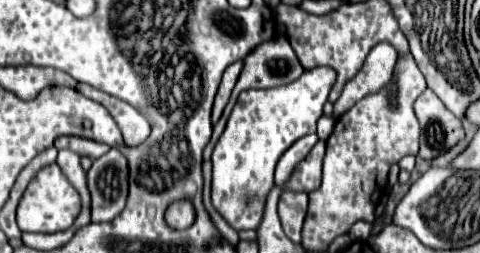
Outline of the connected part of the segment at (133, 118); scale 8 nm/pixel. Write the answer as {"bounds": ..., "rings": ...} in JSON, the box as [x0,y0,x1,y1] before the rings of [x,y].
{"bounds":[76,83,150,145],"rings":[[[78,83],[76,89],[84,97],[88,97],[88,99],[100,103],[100,105],[104,105],[110,111],[112,119],[120,127],[120,133],[122,133],[126,145],[140,145],[150,135],[148,121],[132,105],[128,105],[128,103],[124,103],[124,101],[108,95],[108,93],[102,93],[102,91],[98,91],[98,89],[90,87],[90,85],[84,85],[84,83]]]}

